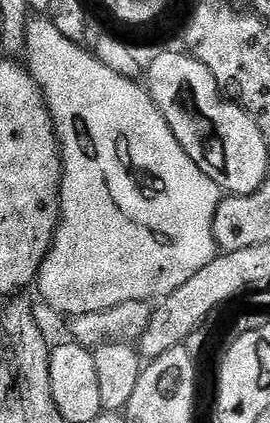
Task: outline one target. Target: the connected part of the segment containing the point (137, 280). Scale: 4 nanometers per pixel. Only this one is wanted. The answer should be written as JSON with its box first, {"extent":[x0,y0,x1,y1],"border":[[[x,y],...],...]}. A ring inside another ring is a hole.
{"extent":[25,19,224,318],"border":[[[34,19],[30,22],[28,39],[26,40],[25,56],[30,57],[28,68],[34,74],[36,83],[42,88],[42,94],[46,100],[46,106],[54,120],[54,132],[58,134],[58,145],[62,148],[62,194],[58,200],[60,206],[60,224],[54,232],[54,243],[46,252],[44,263],[38,272],[36,289],[42,292],[42,297],[58,313],[66,313],[67,318],[76,315],[88,315],[92,311],[104,311],[108,307],[116,307],[116,303],[128,303],[129,301],[148,301],[161,299],[176,291],[176,287],[184,287],[196,271],[208,267],[208,263],[216,256],[214,244],[214,216],[216,207],[222,202],[224,196],[222,188],[180,147],[176,135],[172,135],[172,127],[164,119],[164,115],[156,107],[149,92],[135,78],[118,75],[112,71],[112,67],[106,67],[100,63],[100,59],[94,56],[89,48],[66,39],[54,26],[53,20]]]}

